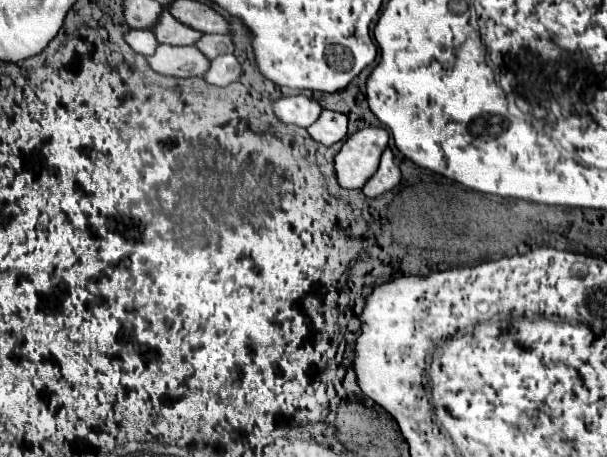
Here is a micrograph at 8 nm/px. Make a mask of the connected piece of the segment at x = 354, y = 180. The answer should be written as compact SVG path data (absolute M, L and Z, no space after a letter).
M373 126L349 136L335 156L335 176L339 186L347 190L363 188L363 184L375 174L387 142L387 130Z

